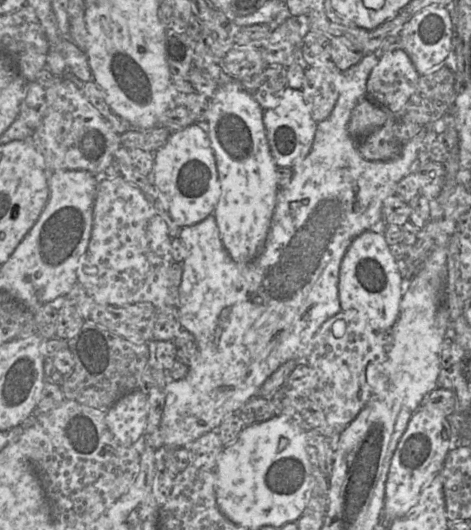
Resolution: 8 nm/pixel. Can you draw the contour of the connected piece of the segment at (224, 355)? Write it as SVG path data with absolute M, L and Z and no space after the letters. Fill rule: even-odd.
M364 54L363 58L356 65L350 67L347 70L343 70L343 71L342 70L341 71L337 70L333 66L334 62L331 61L331 60L327 60L324 63L320 63L318 65L312 65L312 66L317 66L318 70L323 70L323 73L325 72L325 77L324 78L325 79L330 79L330 82L333 83L334 86L337 88L337 90L338 90L338 98L337 98L337 101L335 103L335 106L334 106L331 114L325 120L317 123L317 128L316 128L316 133L315 133L315 136L314 136L313 145L312 145L311 150L309 151L308 155L302 161L300 161L295 167L293 167L293 177L292 177L291 181L289 182L289 184L287 184L285 187L279 189L279 192L278 192L278 195L277 195L277 205L276 205L276 209L274 211L274 215L273 215L273 218L272 218L272 222L271 222L271 226L270 226L268 235L266 237L266 240L265 240L265 243L264 243L264 246L263 246L263 249L262 249L261 253L255 259L253 259L250 262L237 262L237 261L233 260L230 257L230 255L228 254L227 250L225 249L225 247L224 247L224 245L223 245L223 243L221 241L220 234L219 234L219 229L217 227L216 219L215 219L213 214L211 214L210 216L205 218L203 221L201 221L201 222L199 222L199 223L197 223L195 225L181 228L179 238L182 240L183 245L185 247L185 259L184 259L184 261L182 263L182 267L183 267L182 281L181 281L181 284L180 284L179 289L178 289L178 293L179 293L179 311L180 311L181 324L182 324L183 329L187 329L192 334L194 334L194 336L196 337L196 341L198 343L198 357L195 360L194 365L189 368L188 374L186 375L186 377L184 377L181 380L169 381L167 383L166 388L165 388L165 405L164 405L162 418L161 418L161 422L160 422L160 427L159 427L159 429L162 431L162 435L163 435L163 438L164 438L164 448L188 448L188 446L194 440L196 440L198 437L200 437L204 433L209 432L209 431L216 431L216 428L221 424L221 422L229 414L236 414L237 411L239 410L239 408L241 408L247 401L249 401L251 398L257 396L258 389L261 387L263 382L280 365L282 365L287 360L304 359L307 356L308 351L311 349L312 338L315 336L315 333L317 332L319 327L326 320L328 320L329 318L333 317L334 315L336 315L338 312L341 311L339 297L338 297L338 281L339 281L339 272L340 272L340 265L341 265L342 259L343 259L348 247L350 246L351 242L357 236L359 236L364 231L371 229L371 227L375 223L377 223L378 221L382 220L382 206L383 206L383 203L384 203L385 199L387 197L389 197L390 195L395 194L395 188L396 188L398 182L404 176L406 176L409 172L414 172L414 165L415 165L416 160L418 158L418 152L419 152L419 150L420 150L420 148L422 146L424 137L426 135L426 128L424 127L416 136L414 136L411 140L409 140L407 143L405 143L403 145L402 151L401 151L399 156L395 157L394 159L388 160L388 161L369 161L369 160L364 159L360 155L360 153L358 152L356 144L355 144L355 139L351 136L351 134L348 131L348 123L349 123L349 120L350 120L352 110L355 108L355 106L363 98L366 97L367 80L368 80L368 77L369 77L372 69L377 65L378 60L379 60L379 55L378 54Z

